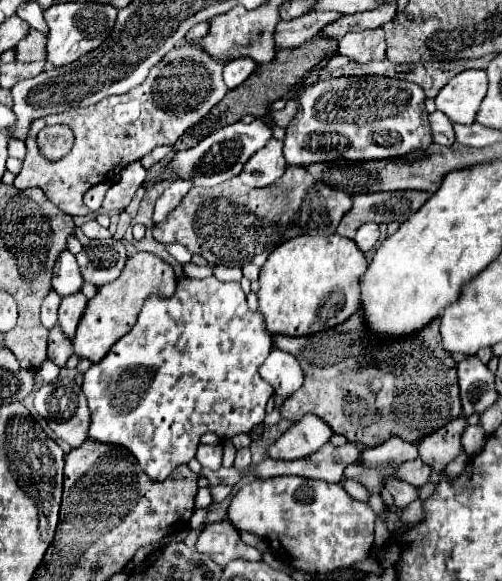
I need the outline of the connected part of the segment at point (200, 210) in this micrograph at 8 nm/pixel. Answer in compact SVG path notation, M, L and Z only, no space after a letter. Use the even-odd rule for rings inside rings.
M291 165L287 167L285 175L265 189L249 189L239 179L231 179L221 183L213 189L197 189L193 187L181 203L169 213L169 217L161 223L153 225L153 237L159 243L181 243L193 255L201 255L207 259L209 265L225 265L225 267L243 267L245 263L255 263L261 267L273 249L297 235L333 235L341 217L349 213L353 201L347 193L337 191L323 181L315 181L305 167Z

